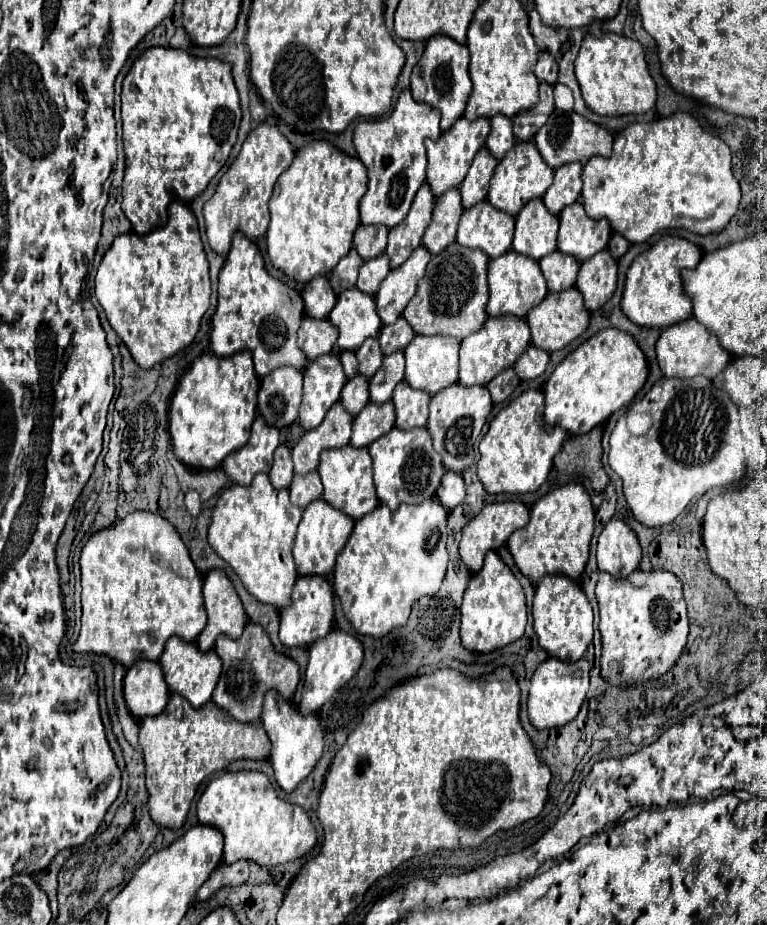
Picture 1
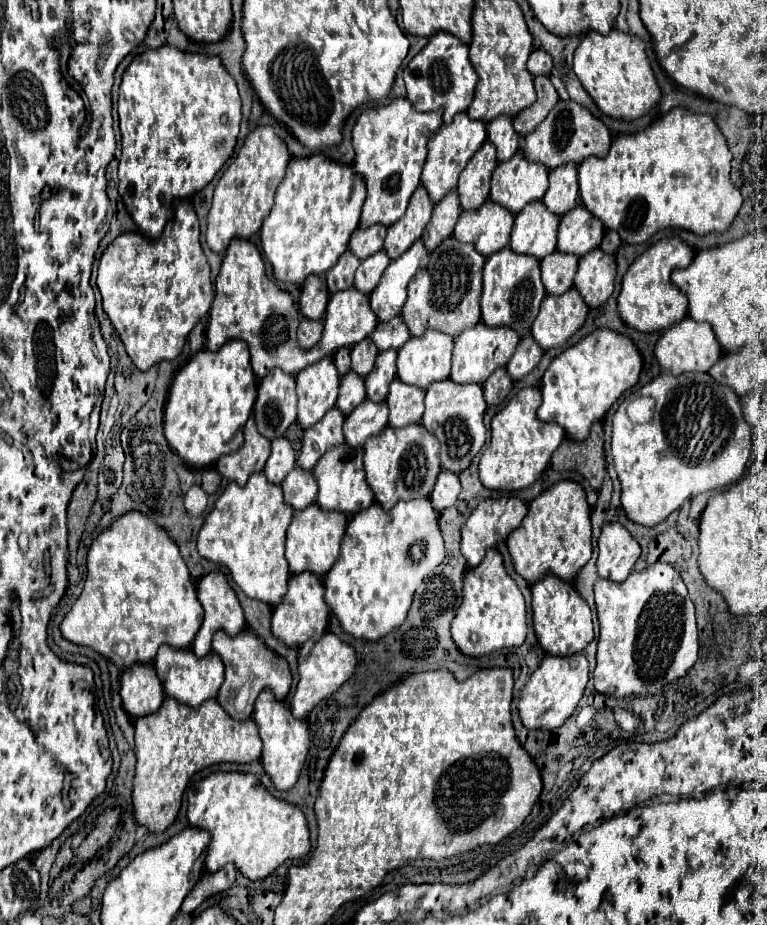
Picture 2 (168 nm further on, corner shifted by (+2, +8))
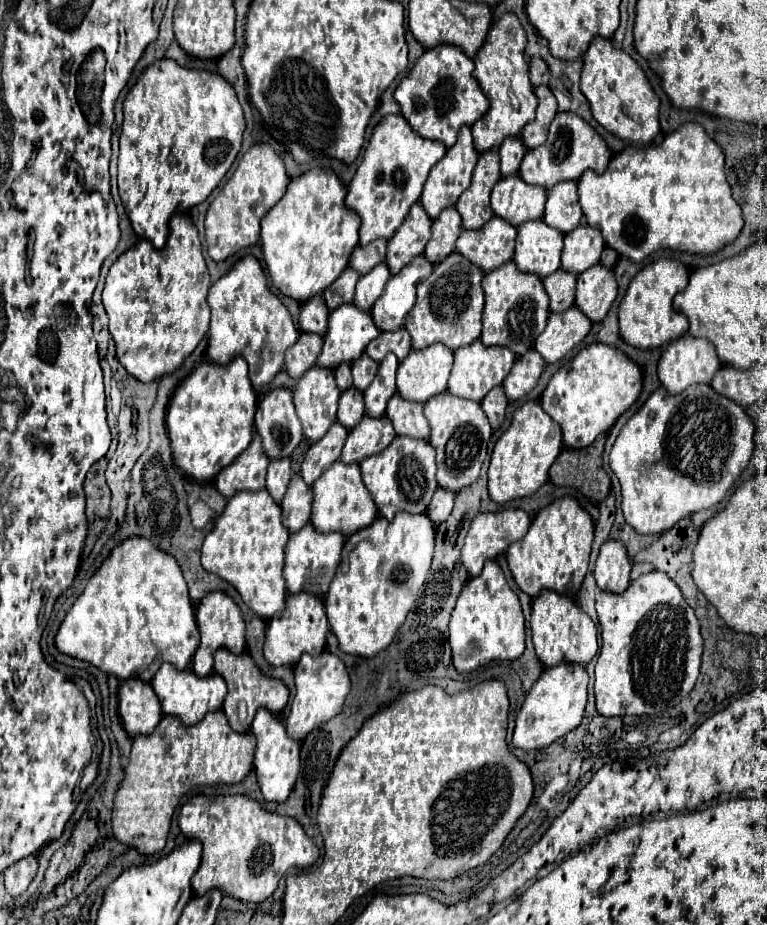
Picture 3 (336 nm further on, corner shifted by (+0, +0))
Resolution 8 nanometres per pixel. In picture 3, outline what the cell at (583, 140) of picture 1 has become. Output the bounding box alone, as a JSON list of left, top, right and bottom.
[519,112,611,190]

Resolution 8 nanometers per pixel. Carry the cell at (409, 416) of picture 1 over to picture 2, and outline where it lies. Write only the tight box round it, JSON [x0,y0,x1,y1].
[389,378,425,428]

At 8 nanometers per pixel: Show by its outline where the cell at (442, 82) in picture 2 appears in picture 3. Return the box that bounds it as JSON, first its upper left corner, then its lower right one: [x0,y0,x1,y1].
[393,44,489,148]

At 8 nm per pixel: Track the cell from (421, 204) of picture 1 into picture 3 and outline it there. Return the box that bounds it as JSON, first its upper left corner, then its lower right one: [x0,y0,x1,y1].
[387,202,431,274]

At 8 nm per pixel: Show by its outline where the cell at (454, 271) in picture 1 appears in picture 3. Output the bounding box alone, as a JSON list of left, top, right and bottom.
[405,252,483,350]

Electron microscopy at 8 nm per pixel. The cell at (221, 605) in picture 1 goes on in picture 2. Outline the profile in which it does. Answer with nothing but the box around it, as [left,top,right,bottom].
[191,570,245,658]

